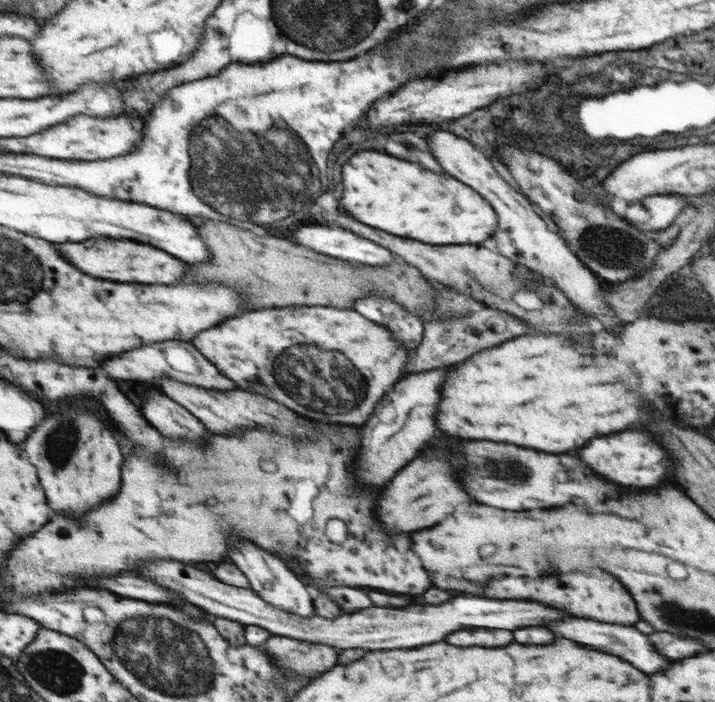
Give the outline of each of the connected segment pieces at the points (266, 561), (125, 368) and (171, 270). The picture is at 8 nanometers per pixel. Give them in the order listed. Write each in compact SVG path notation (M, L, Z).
M235 540L231 546L231 560L249 578L250 588L258 592L263 600L275 605L275 608L281 608L285 612L291 612L291 614L303 616L303 618L311 618L316 614L314 597L310 595L309 585L281 557L277 557L274 553L261 546L255 546L251 542Z
M167 340L167 342L159 342L159 344L147 344L139 350L131 350L127 354L119 354L111 360L105 362L105 370L115 376L115 378L123 378L123 380L153 380L153 378L161 378L161 376L171 376L173 380L179 382L191 382L195 386L207 386L207 388L217 388L217 390L233 390L237 388L233 380L227 380L227 376L223 376L215 364L211 364L191 342L181 342L181 340Z
M97 238L97 240L87 239L83 244L58 244L59 252L68 261L87 274L93 274L97 278L105 280L119 280L119 282L139 282L139 284L173 284L181 280L187 272L187 264L169 252L149 246L149 244L139 244L131 240L113 240L113 238Z

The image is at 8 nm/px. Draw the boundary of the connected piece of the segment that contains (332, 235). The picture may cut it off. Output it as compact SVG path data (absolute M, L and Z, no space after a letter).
M305 226L297 230L295 236L299 244L347 262L351 260L365 266L387 266L395 260L395 256L389 250L373 244L371 240L359 238L343 228Z

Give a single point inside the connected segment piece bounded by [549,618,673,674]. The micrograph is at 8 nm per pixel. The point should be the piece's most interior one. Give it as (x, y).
(625, 641)

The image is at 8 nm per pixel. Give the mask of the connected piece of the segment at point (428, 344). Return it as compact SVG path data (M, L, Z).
M479 310L473 312L467 318L461 320L439 320L439 322L431 322L427 324L427 336L423 336L423 344L419 344L419 348L415 348L415 352L411 352L411 358L405 366L405 372L419 372L419 370L431 370L431 368L439 368L441 364L455 364L465 360L467 356L483 350L483 348L491 348L497 346L499 342L523 336L523 334L531 334L533 328L529 328L527 324L523 324L521 320L499 312L499 310Z

